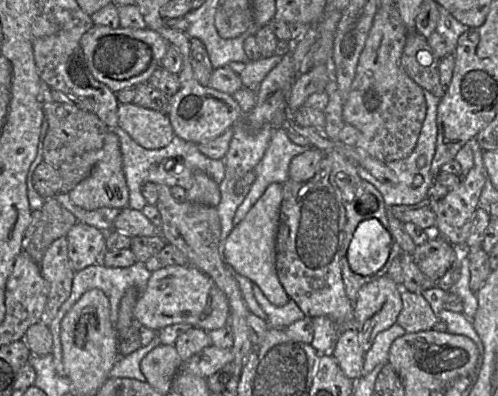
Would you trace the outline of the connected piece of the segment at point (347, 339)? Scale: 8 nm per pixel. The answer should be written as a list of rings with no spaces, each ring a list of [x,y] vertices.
[[[346,330],[339,334],[332,356],[348,378],[357,379],[362,375],[365,353],[360,347],[357,331]]]

